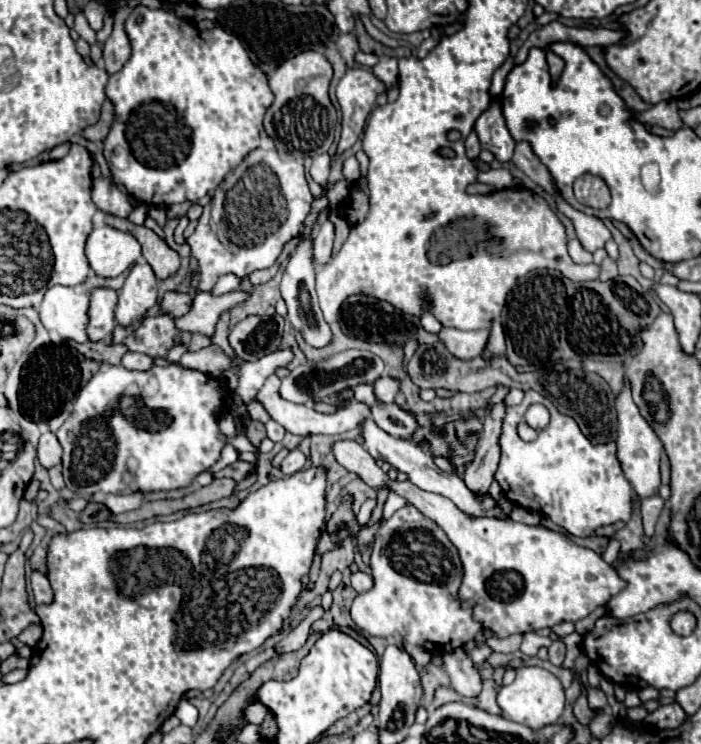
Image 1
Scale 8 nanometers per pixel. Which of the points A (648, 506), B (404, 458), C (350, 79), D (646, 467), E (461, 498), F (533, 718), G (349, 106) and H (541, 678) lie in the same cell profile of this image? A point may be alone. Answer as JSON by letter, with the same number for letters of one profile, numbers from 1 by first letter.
{"A":1,"B":2,"C":3,"D":4,"E":2,"F":5,"G":3,"H":5}

